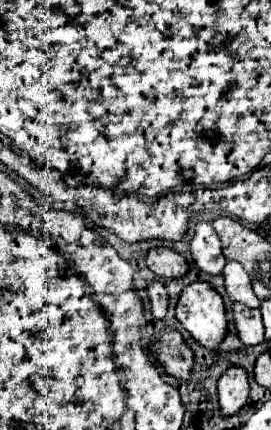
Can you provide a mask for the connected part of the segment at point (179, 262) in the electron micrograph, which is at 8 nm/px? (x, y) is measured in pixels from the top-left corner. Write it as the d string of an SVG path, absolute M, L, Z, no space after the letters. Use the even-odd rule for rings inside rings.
M152 248L146 256L146 264L160 278L182 278L190 270L186 258L170 248Z

